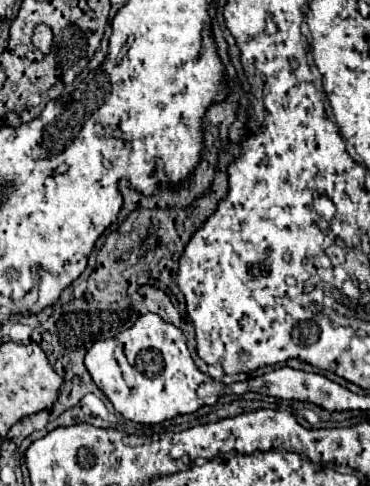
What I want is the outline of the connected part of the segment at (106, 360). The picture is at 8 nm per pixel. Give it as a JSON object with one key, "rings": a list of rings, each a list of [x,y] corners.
{"rings":[[[143,314],[135,320],[135,324],[121,334],[95,342],[91,350],[85,354],[85,368],[91,374],[97,388],[111,400],[113,408],[121,412],[127,420],[139,422],[139,424],[159,424],[163,420],[175,418],[179,414],[191,414],[199,410],[203,404],[215,404],[217,396],[197,398],[197,388],[205,382],[209,382],[209,376],[205,376],[193,362],[183,332],[173,326],[171,322],[165,322],[159,314]]]}

